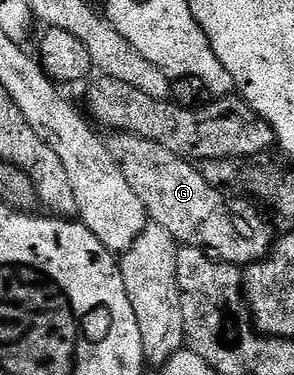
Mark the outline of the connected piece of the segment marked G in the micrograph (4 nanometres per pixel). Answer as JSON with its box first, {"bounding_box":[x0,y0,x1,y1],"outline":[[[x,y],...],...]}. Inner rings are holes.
{"bounding_box":[106,133,273,265],"outline":[[[115,133],[110,138],[106,140],[109,153],[119,163],[125,181],[129,181],[129,187],[133,193],[137,193],[141,205],[147,210],[148,220],[161,225],[161,229],[169,232],[176,244],[200,247],[206,255],[220,263],[250,265],[267,256],[273,246],[273,234],[271,235],[270,225],[263,220],[264,212],[254,202],[228,197],[224,192],[213,189],[213,185],[205,181],[202,170],[194,162],[177,157],[177,153],[169,153],[169,149],[157,145],[157,141],[145,141],[126,133]]]}

